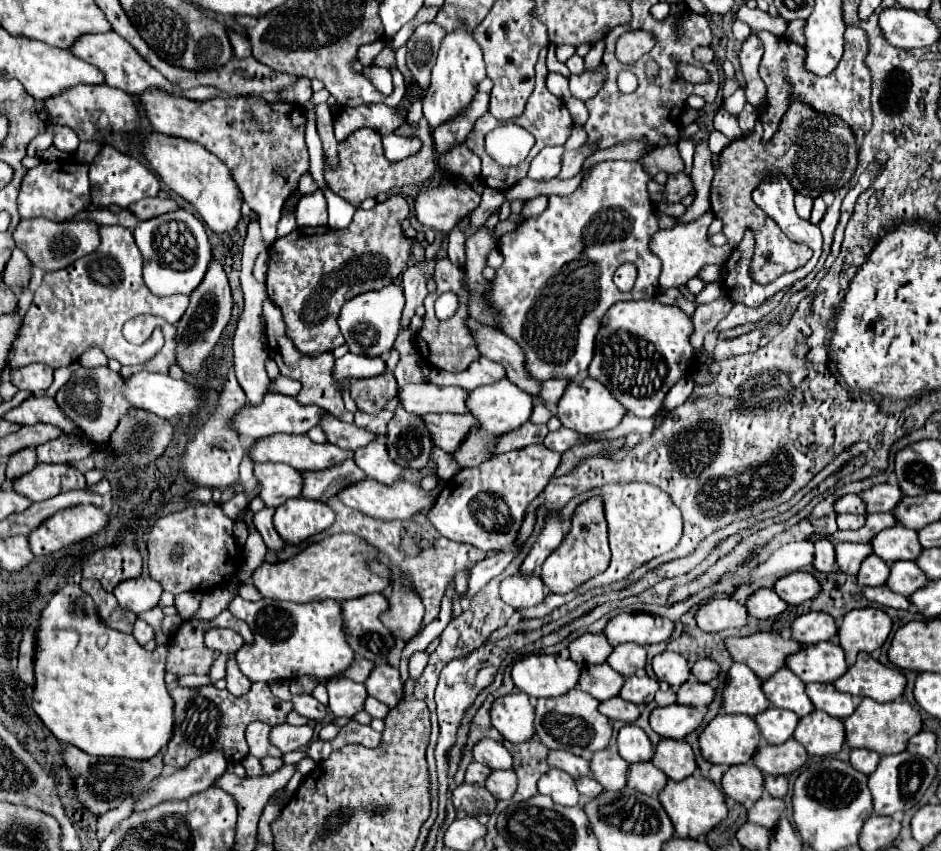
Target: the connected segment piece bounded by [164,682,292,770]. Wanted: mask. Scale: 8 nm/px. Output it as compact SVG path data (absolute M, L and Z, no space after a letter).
M252 682L248 694L234 696L226 688L218 690L214 684L200 688L172 688L170 698L174 700L174 732L166 746L164 764L176 770L186 768L194 758L210 750L222 750L230 764L242 762L248 756L248 744L244 738L246 726L254 720L268 722L270 726L282 724L286 712L292 710L292 702L276 698L266 682Z

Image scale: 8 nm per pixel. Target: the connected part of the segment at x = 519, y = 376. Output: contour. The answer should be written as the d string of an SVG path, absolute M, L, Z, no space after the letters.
M468 318L466 326L468 326L480 354L502 364L506 368L506 378L536 398L540 392L540 384L526 376L524 354L520 348L516 348L516 342L508 340L500 330L486 326L474 318Z

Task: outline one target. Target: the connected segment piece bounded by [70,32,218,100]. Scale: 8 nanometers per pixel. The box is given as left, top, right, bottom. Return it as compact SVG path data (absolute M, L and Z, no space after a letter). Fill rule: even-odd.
M106 32L106 34L84 34L84 36L78 36L74 40L74 44L70 46L70 52L78 58L82 58L84 62L100 68L100 72L106 76L106 84L108 86L114 86L114 88L120 88L132 96L138 96L142 90L150 88L150 86L156 86L156 88L162 88L162 90L170 90L170 92L176 92L176 94L182 94L182 96L190 96L190 98L198 98L198 100L206 100L206 98L212 98L218 94L216 88L194 88L190 92L180 92L176 86L172 86L164 76L160 76L128 42L124 42L124 38L120 38L116 32Z

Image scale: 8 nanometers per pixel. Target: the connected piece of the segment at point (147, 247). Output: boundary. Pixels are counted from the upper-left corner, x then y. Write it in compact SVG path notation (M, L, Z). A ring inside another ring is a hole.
M184 208L160 214L152 220L142 220L134 228L134 240L144 256L144 282L156 296L190 294L202 282L212 260L204 224Z

